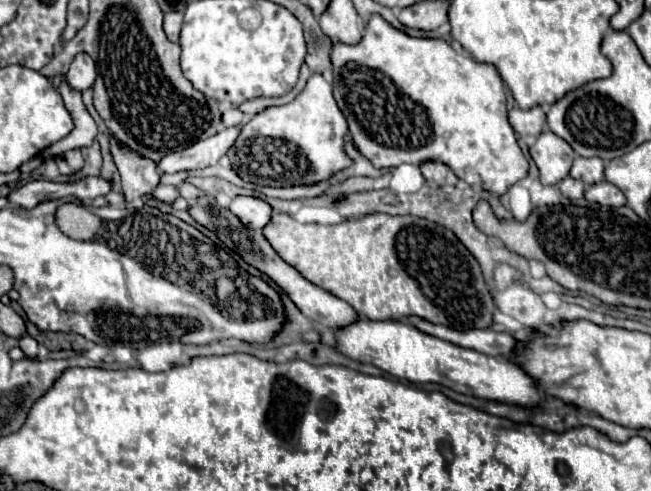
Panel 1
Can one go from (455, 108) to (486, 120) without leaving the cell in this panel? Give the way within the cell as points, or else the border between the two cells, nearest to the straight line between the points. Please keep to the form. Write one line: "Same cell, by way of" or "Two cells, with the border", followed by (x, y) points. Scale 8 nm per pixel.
Same cell, by way of (470, 116)

